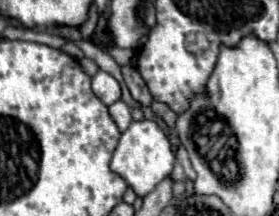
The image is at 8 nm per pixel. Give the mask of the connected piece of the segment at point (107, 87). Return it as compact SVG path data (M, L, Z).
M98 72L94 78L92 78L92 90L94 90L94 94L106 104L106 106L110 106L110 104L114 104L116 100L120 100L120 84L118 84L118 80L112 76L112 74L108 74L108 72Z

